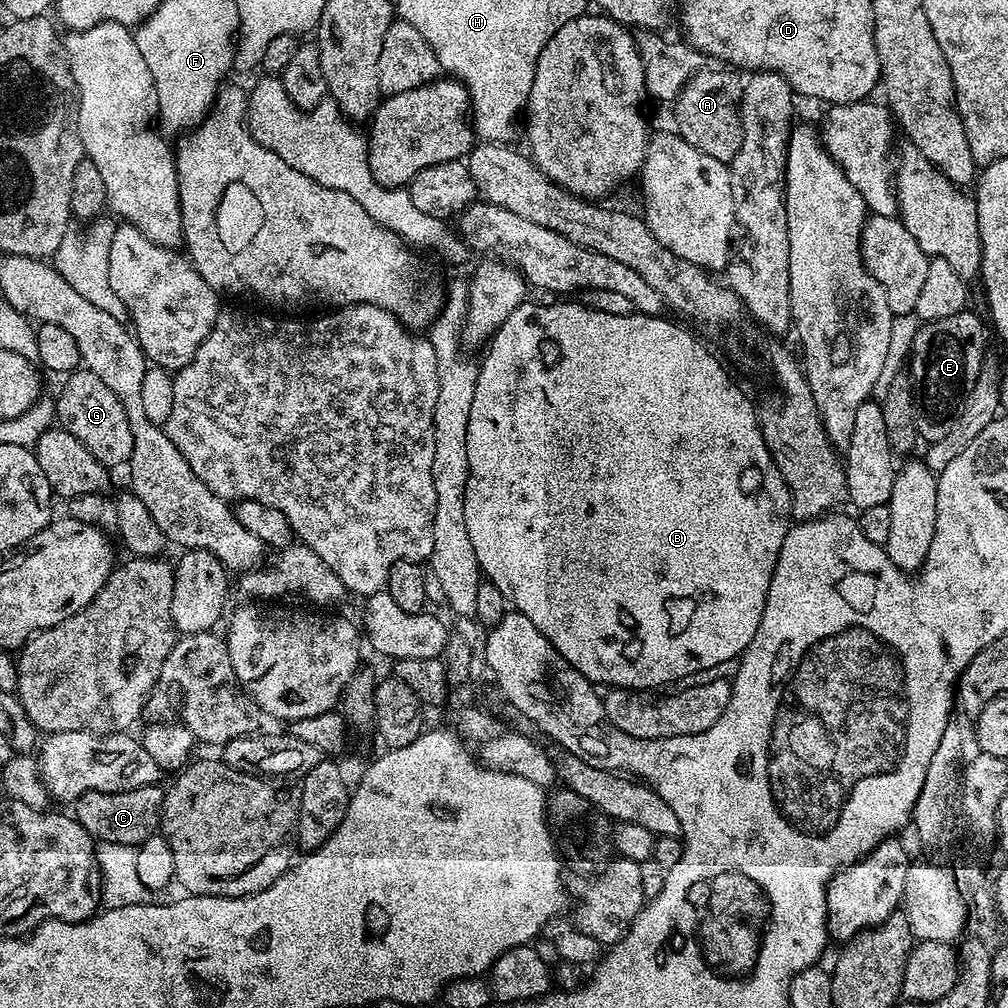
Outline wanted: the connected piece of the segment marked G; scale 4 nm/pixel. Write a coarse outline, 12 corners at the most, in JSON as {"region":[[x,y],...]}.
{"region":[[87,368],[56,398],[59,425],[105,467],[127,463],[125,401]]}

